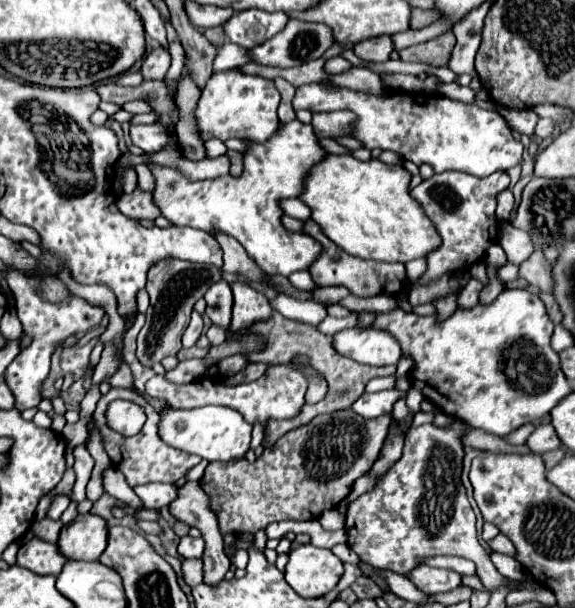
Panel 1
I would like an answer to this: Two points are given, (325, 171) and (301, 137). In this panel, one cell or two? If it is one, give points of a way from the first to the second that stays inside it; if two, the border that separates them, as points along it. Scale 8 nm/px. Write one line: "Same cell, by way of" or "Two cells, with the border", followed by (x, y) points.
Two cells, with the border (300, 198), (304, 193), (306, 178), (309, 176), (309, 173), (314, 170), (315, 165), (324, 161), (329, 153)

